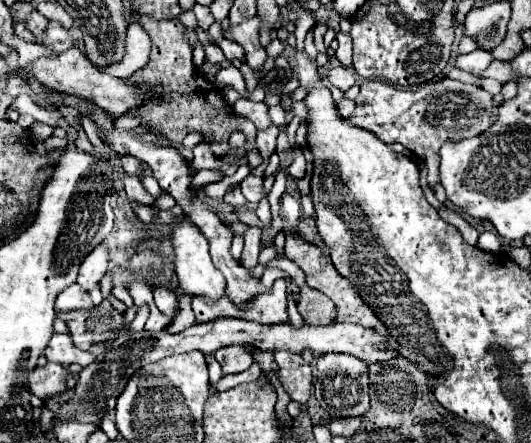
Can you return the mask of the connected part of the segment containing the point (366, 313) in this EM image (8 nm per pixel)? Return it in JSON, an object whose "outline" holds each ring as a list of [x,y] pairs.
{"outline":[[[286,232],[286,258],[292,260],[294,264],[298,264],[304,270],[306,282],[308,282],[310,288],[326,294],[334,302],[334,306],[336,306],[336,320],[334,322],[350,322],[350,324],[360,324],[360,326],[368,326],[368,328],[374,328],[376,324],[380,324],[376,314],[364,304],[364,300],[356,294],[352,284],[336,272],[332,262],[328,262],[322,256],[320,248],[316,248],[314,244],[308,244],[308,242],[300,240],[300,238],[296,238],[294,232]]]}

